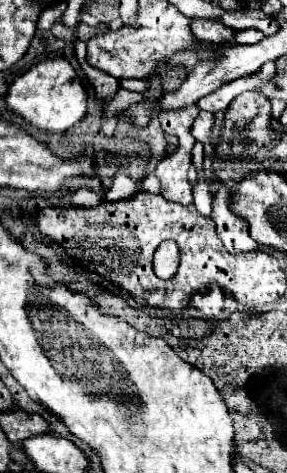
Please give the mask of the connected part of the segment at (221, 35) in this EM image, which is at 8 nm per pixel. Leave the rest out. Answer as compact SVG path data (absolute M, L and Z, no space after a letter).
M202 18L202 20L192 20L190 22L192 34L200 40L208 40L208 42L216 42L216 44L224 44L224 42L232 42L236 36L236 30L226 26L220 18Z

